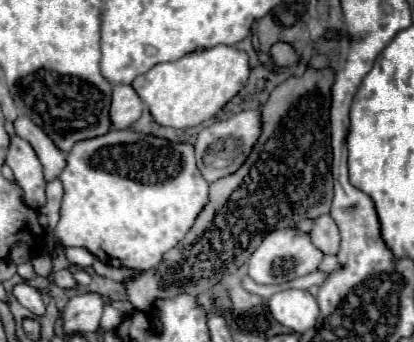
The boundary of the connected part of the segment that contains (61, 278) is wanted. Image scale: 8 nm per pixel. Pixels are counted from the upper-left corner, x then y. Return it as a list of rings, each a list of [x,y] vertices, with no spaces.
[[[62,268],[56,272],[56,282],[62,286],[62,288],[76,288],[78,282],[74,280],[74,274],[68,270],[68,268]]]

